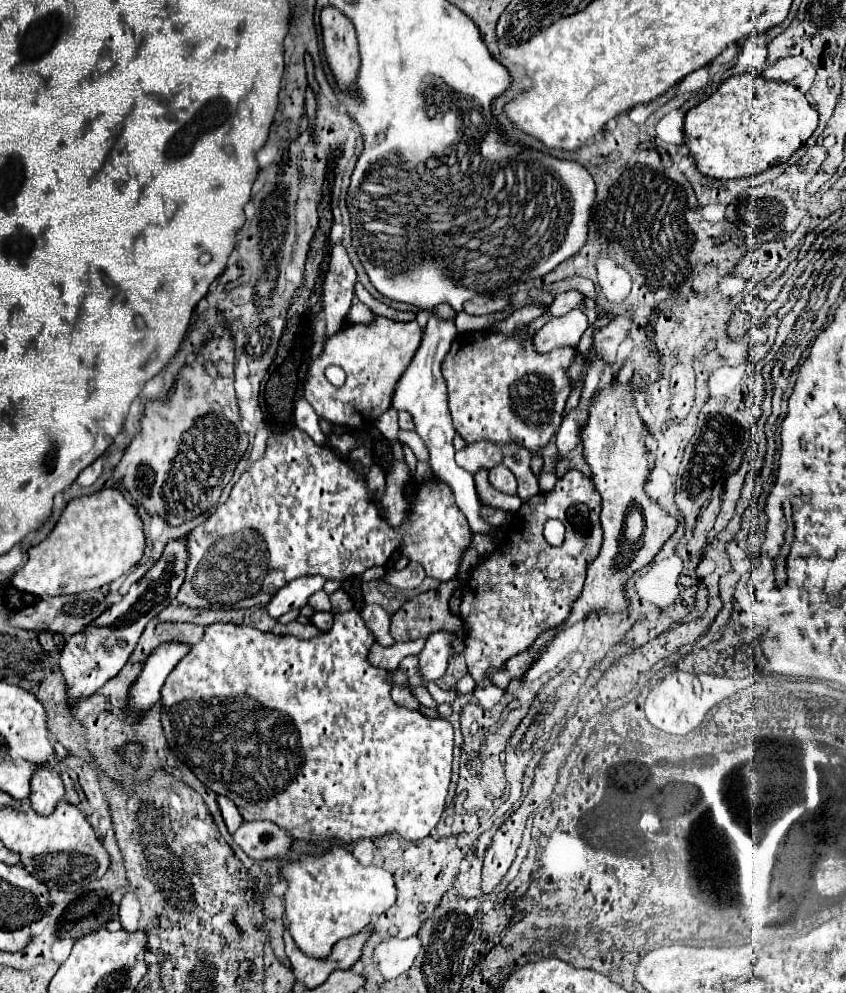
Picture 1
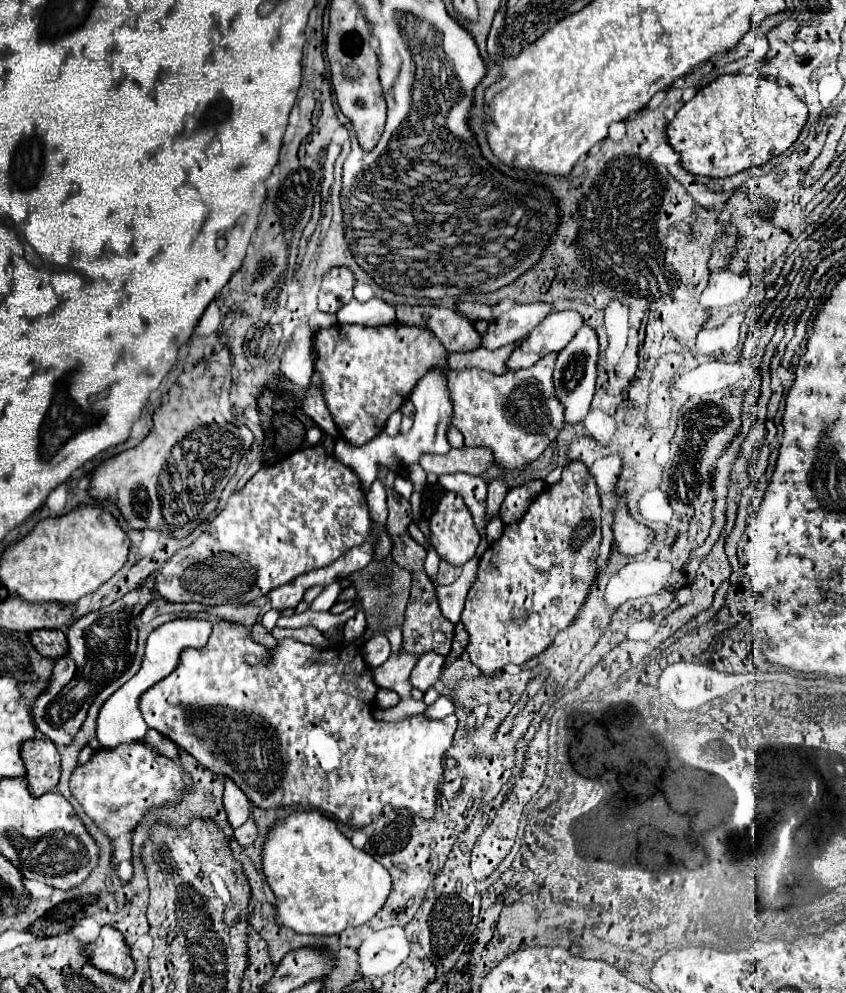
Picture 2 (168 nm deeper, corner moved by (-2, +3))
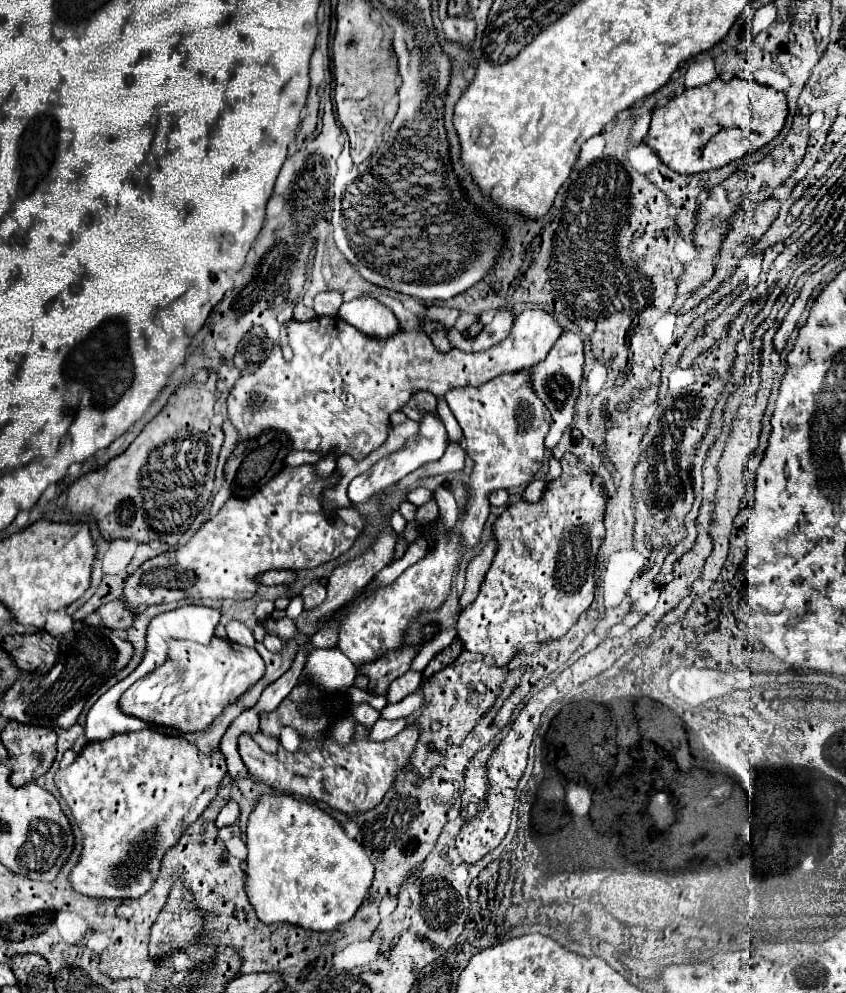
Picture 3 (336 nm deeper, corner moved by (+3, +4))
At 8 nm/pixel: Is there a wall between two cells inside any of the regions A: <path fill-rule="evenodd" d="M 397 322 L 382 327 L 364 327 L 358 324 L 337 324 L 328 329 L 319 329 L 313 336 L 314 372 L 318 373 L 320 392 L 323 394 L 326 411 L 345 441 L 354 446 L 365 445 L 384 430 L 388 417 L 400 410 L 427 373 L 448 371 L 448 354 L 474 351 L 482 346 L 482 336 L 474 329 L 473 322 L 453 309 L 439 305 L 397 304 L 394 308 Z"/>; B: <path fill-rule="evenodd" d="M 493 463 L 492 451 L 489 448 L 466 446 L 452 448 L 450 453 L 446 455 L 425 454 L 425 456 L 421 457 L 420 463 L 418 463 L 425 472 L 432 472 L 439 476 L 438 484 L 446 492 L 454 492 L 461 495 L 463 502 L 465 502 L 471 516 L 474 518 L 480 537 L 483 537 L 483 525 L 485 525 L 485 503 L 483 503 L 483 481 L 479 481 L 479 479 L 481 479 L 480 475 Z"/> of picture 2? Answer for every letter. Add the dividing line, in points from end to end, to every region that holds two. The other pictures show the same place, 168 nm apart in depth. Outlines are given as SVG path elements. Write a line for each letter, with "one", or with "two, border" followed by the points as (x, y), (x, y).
A: two, border (397, 322), (426, 328), (448, 353)
B: two, border (439, 476), (443, 473), (460, 471), (479, 476)

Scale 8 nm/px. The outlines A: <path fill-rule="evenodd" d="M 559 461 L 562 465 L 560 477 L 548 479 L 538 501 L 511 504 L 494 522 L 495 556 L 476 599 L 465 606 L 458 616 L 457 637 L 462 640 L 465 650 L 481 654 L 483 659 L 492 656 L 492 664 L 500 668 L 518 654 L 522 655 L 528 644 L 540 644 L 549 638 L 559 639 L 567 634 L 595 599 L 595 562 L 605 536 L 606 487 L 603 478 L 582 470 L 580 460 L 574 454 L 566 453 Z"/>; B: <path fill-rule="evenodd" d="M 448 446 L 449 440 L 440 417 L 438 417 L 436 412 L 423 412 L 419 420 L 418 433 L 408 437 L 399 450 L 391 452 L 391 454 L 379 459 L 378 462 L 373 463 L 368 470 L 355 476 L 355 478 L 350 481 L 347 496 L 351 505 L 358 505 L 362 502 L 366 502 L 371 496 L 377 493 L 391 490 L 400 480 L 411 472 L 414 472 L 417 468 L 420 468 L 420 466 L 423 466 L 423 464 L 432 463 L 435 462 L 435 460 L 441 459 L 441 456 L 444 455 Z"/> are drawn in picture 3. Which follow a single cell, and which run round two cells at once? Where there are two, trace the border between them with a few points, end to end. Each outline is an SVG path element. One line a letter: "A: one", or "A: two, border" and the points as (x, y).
A: one
B: one

